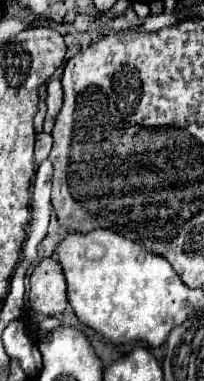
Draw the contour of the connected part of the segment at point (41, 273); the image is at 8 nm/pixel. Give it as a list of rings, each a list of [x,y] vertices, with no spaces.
[[[48,257],[30,275],[30,307],[46,317],[60,315],[68,305],[66,281],[56,259]]]

